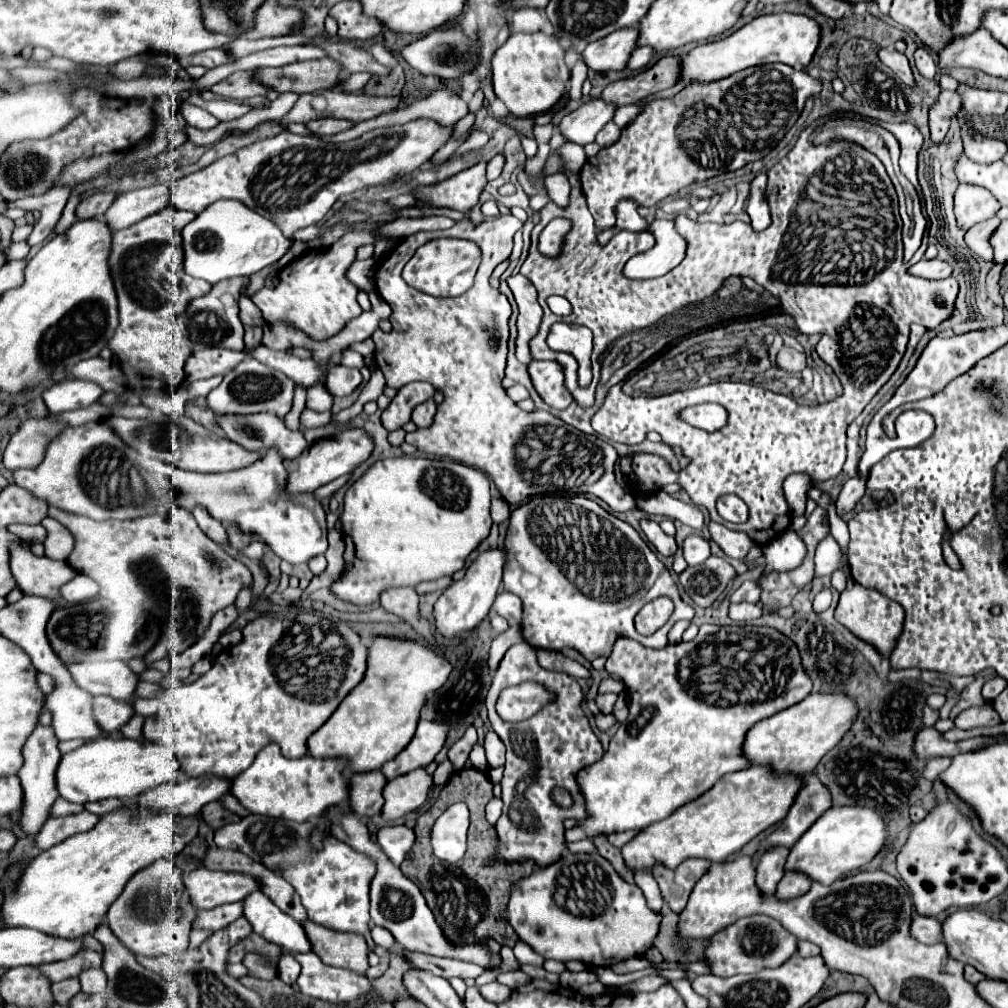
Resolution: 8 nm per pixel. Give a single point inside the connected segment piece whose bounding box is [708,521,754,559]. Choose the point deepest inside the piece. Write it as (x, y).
(736, 545)

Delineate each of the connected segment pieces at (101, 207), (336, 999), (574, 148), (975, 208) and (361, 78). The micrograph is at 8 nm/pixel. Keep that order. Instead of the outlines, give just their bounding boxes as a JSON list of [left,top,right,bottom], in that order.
[[76,193,116,219],[294,953,370,1003],[558,143,586,171],[954,183,1000,229],[338,73,370,91]]

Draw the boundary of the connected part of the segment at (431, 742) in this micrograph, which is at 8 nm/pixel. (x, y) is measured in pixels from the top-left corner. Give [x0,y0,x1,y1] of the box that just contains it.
[382,719,450,779]

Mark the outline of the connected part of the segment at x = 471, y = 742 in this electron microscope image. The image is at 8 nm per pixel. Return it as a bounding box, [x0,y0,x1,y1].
[448,727,478,767]

